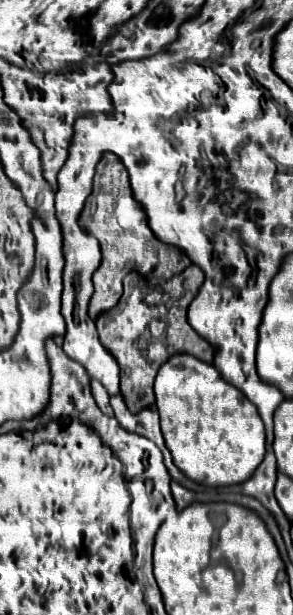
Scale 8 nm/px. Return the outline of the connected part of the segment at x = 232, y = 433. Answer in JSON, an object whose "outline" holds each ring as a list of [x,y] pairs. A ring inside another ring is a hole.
{"outline":[[[187,353],[173,355],[159,369],[159,375],[155,379],[155,397],[157,397],[161,431],[163,431],[167,449],[171,451],[175,465],[195,483],[209,485],[209,487],[237,485],[247,481],[247,477],[251,477],[251,473],[263,461],[265,427],[255,405],[239,389],[227,383],[213,365]]]}

